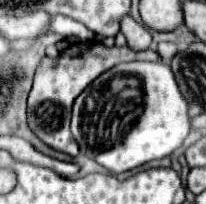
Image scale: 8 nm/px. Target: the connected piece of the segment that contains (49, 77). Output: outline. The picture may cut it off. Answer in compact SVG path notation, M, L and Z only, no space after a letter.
M98 41L92 43L74 43L64 53L60 53L58 59L46 57L34 77L34 85L28 97L28 123L30 129L52 149L68 153L76 157L80 153L78 143L72 139L70 133L70 115L72 115L72 103L84 91L98 75L112 69L118 63L124 61L160 61L158 51L144 49L134 51L130 47L106 47Z

